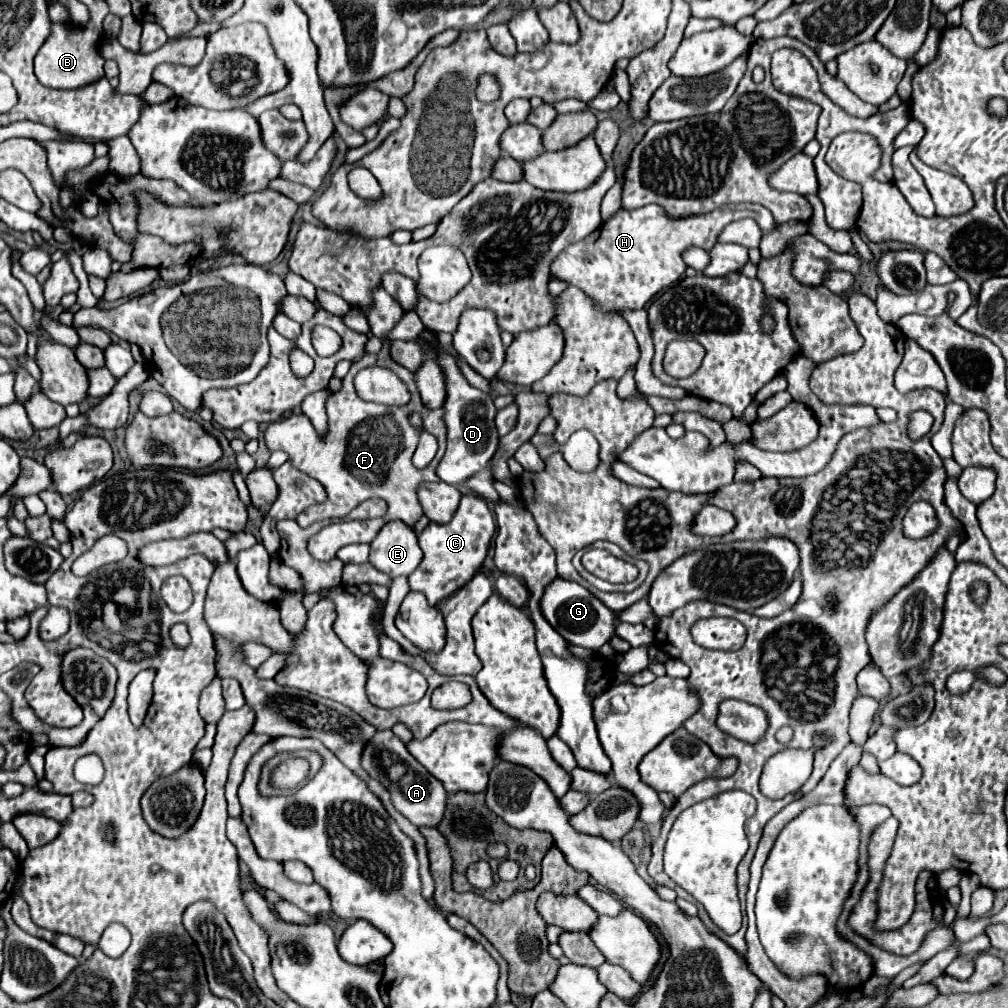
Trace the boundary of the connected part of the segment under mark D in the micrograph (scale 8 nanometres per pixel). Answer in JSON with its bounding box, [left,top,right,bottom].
[432,351,498,485]

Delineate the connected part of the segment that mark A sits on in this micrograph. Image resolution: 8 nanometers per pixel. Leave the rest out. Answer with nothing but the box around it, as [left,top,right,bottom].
[360,729,448,827]

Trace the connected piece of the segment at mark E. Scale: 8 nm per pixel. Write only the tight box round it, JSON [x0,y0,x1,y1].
[370,523,422,579]

